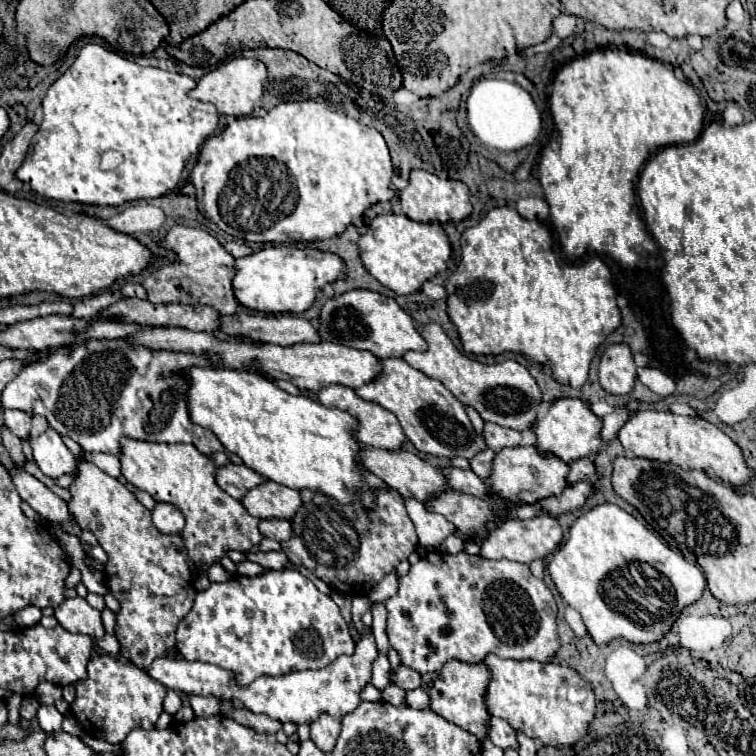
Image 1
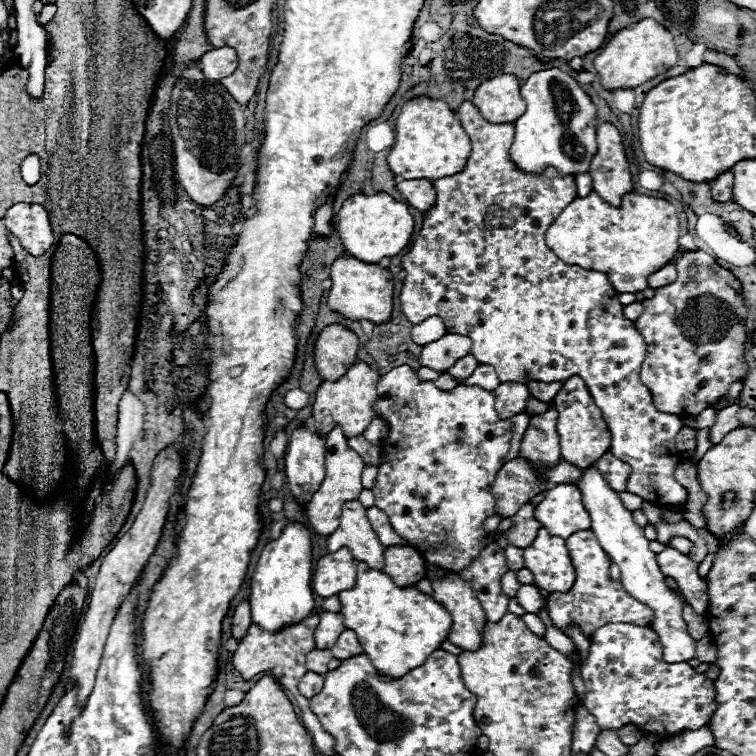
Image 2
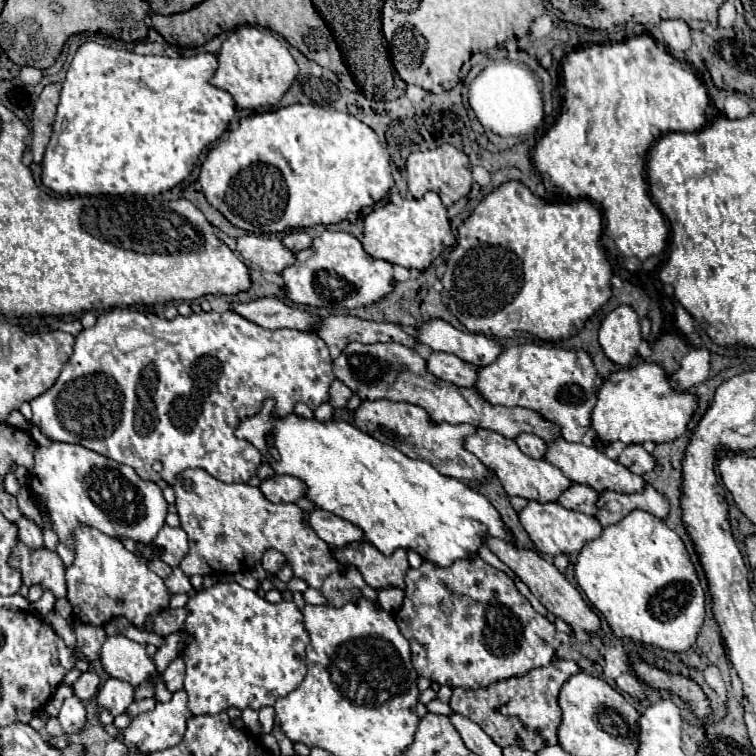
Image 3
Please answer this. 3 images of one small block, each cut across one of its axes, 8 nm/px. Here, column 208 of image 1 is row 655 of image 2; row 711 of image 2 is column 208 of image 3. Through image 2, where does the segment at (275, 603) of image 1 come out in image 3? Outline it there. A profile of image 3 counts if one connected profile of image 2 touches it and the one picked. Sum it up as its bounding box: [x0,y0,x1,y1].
[184,582,310,716]

